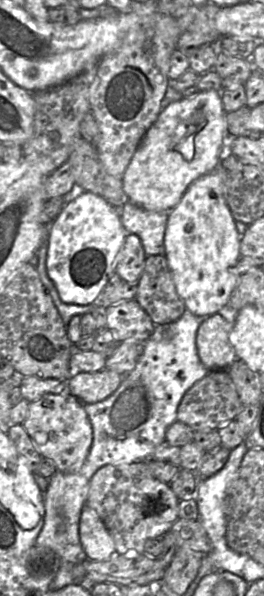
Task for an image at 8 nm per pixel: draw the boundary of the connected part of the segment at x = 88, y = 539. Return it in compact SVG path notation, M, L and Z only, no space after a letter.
M86 504L80 516L79 538L88 560L107 561L116 554L111 534L98 513Z

